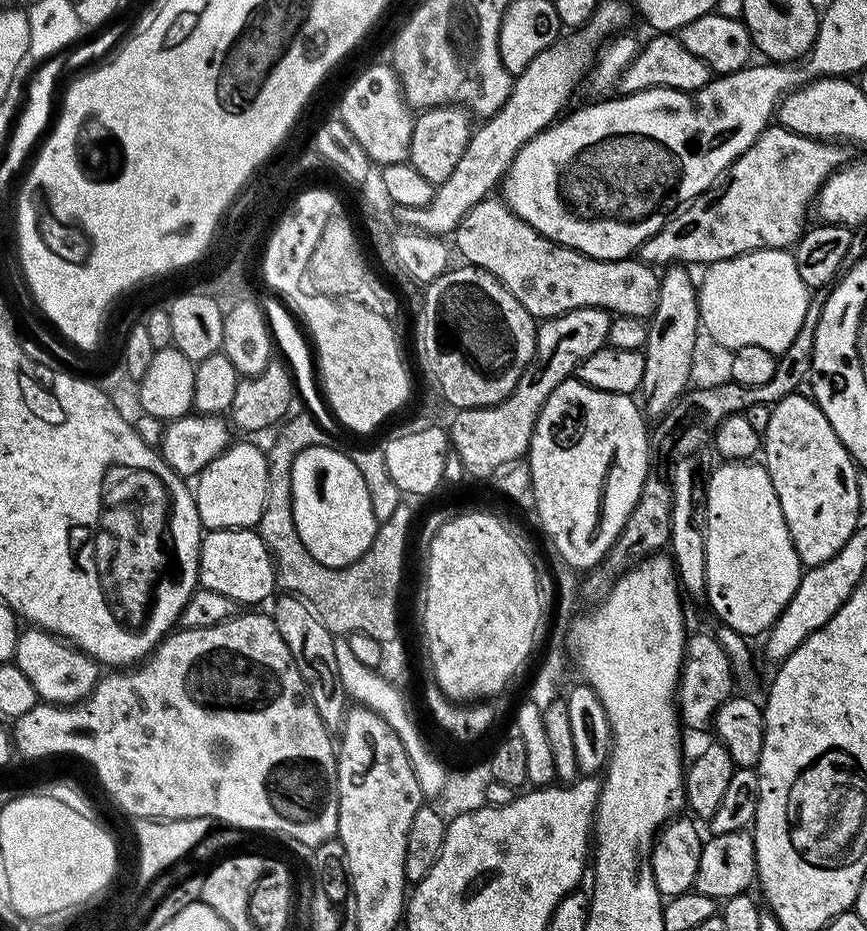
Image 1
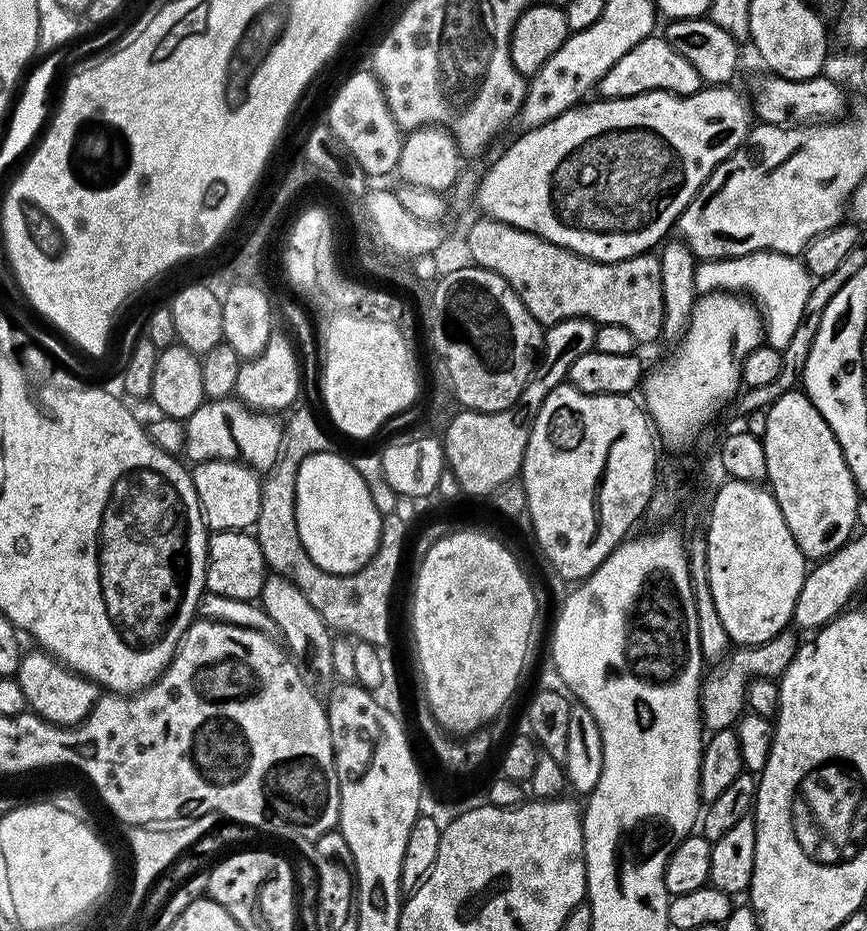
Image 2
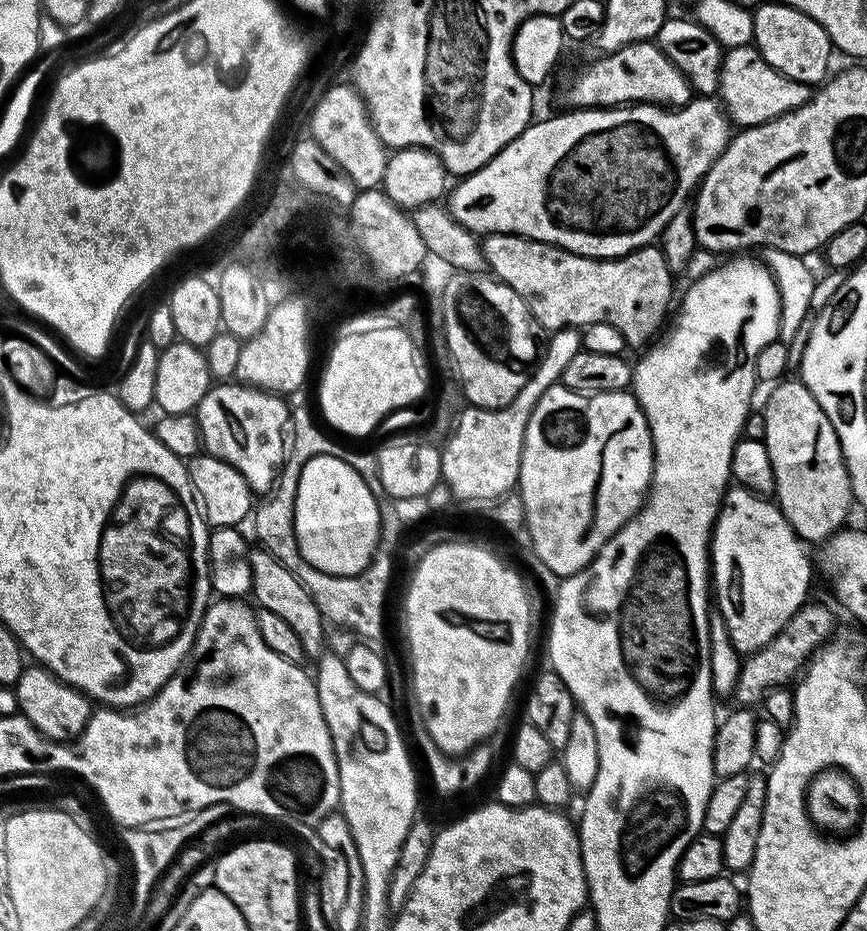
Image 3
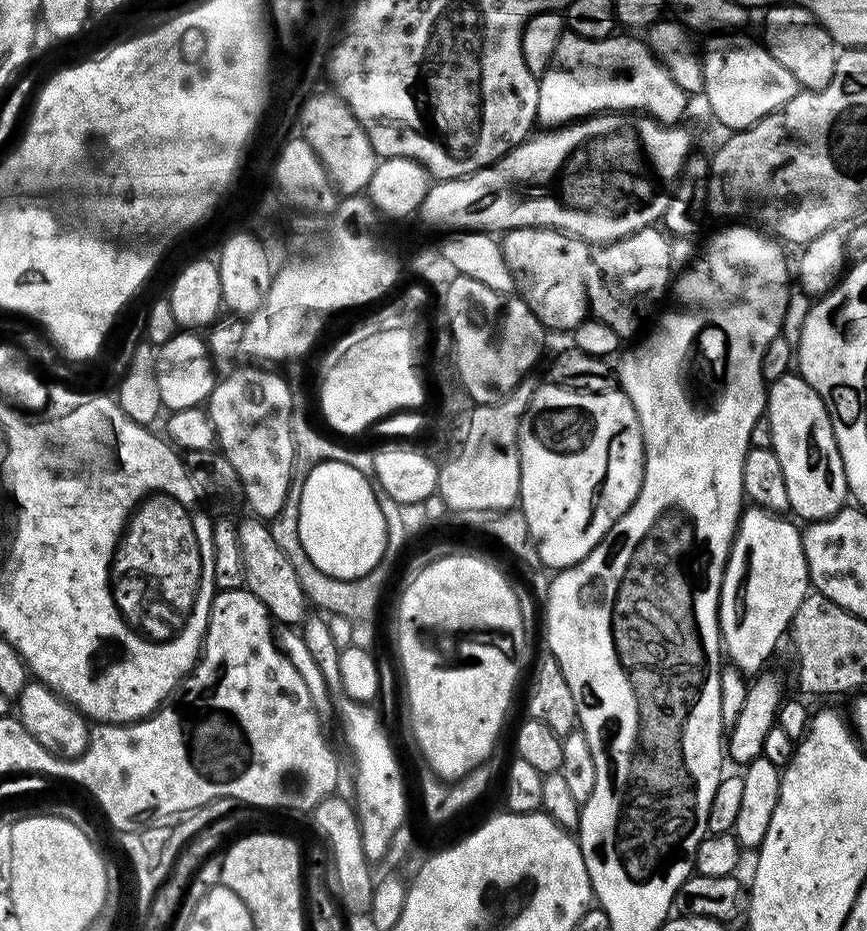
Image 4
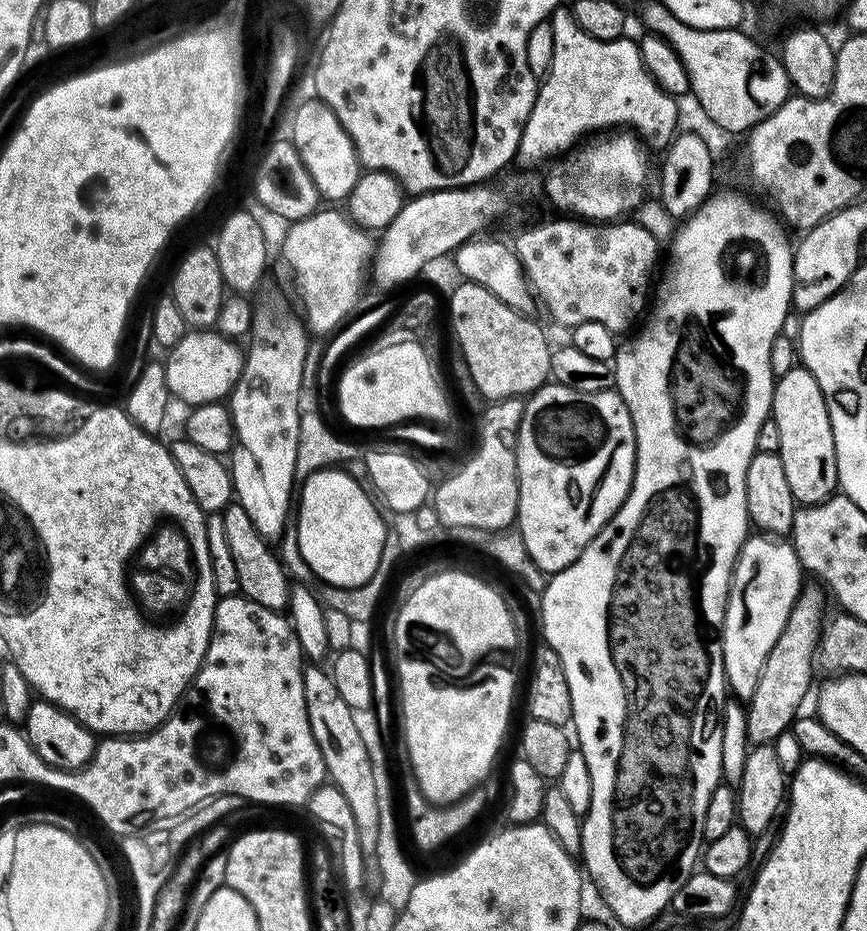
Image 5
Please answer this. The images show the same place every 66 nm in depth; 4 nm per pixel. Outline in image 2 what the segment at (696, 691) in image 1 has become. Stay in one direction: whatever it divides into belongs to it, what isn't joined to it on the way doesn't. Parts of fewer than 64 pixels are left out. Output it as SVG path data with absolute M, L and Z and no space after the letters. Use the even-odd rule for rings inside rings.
M785 630L764 644L733 649L726 666L716 674L707 673L701 679L700 717L703 727L709 733L727 731L738 722L746 706L746 687L751 678L776 680L783 676L800 645L799 639L796 640L790 633L791 631Z

